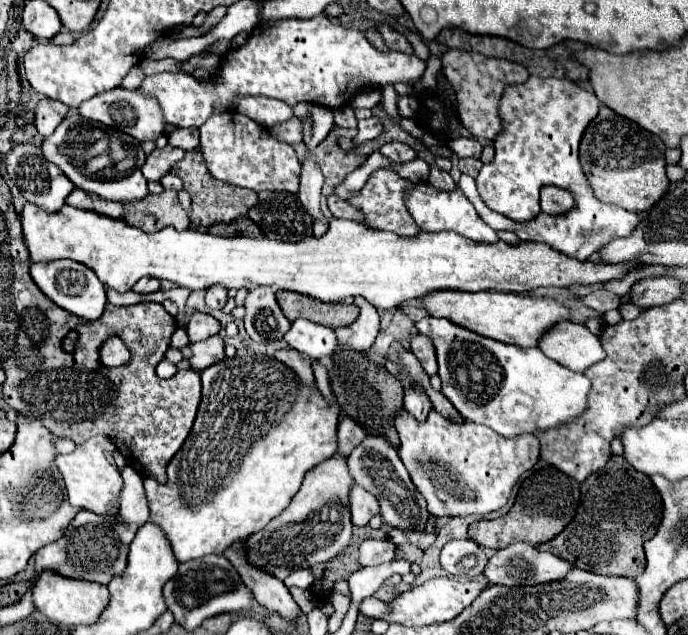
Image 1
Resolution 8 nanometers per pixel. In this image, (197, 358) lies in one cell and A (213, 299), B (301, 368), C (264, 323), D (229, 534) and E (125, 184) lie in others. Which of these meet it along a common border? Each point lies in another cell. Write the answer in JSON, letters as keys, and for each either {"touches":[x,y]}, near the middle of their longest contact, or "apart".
{"A":"apart","B":"apart","C":"apart","D":{"touches":[212,365]},"E":"apart"}

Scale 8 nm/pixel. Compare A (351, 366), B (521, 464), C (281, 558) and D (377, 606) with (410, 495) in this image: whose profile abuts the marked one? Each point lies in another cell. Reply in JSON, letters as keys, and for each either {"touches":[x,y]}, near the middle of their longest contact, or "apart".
{"A":{"touches":[386,440]},"B":{"touches":[413,483]},"C":{"touches":[349,472]},"D":"apart"}

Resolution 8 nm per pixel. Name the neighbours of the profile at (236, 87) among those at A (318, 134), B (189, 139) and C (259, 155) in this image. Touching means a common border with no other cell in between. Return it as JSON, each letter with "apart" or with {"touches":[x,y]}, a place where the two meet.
{"A":{"touches":[324,106]},"B":{"touches":[188,127]},"C":{"touches":[205,120]}}

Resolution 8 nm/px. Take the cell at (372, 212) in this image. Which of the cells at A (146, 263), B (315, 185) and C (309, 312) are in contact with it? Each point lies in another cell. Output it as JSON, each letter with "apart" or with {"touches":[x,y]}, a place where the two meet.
{"A":{"touches":[390,231]},"B":"apart","C":"apart"}

